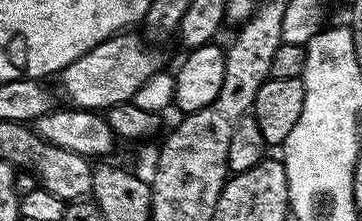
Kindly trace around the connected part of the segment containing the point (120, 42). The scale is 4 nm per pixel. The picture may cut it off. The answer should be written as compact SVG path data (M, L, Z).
M121 31L114 37L107 37L98 47L86 51L86 55L78 55L74 63L70 63L58 74L59 92L73 109L91 109L105 111L118 104L131 102L132 96L154 74L161 72L160 57L152 49L144 46L145 38L139 32Z

